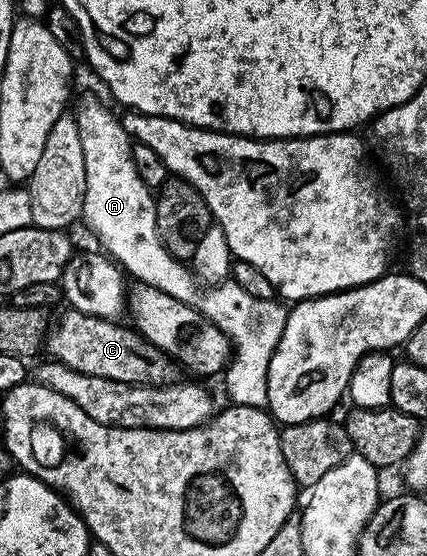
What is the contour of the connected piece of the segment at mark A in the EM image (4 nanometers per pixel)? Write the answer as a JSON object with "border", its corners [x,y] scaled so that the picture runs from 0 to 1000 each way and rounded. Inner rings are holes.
{"border":[[[192,169],[185,176],[180,171],[178,191],[180,183],[178,210],[187,230],[187,259],[197,264],[201,311],[201,351],[192,376],[197,399],[211,405],[213,417],[239,433],[237,448],[274,471],[307,502],[347,511],[356,518],[375,518],[375,525],[393,525],[393,532],[422,540],[431,549],[452,550],[475,568],[492,572],[496,583],[515,590],[515,597],[525,597],[543,624],[543,642],[525,667],[536,721],[550,730],[621,732],[628,655],[637,647],[646,619],[656,619],[656,604],[665,597],[674,563],[672,552],[651,540],[588,532],[546,504],[473,513],[466,502],[457,500],[452,484],[429,466],[400,460],[393,446],[384,446],[365,410],[363,351],[337,331],[337,324],[328,324],[328,309],[319,309],[319,295],[304,272],[309,250],[304,239],[288,230],[283,210],[274,203],[267,207],[220,169]]]}

